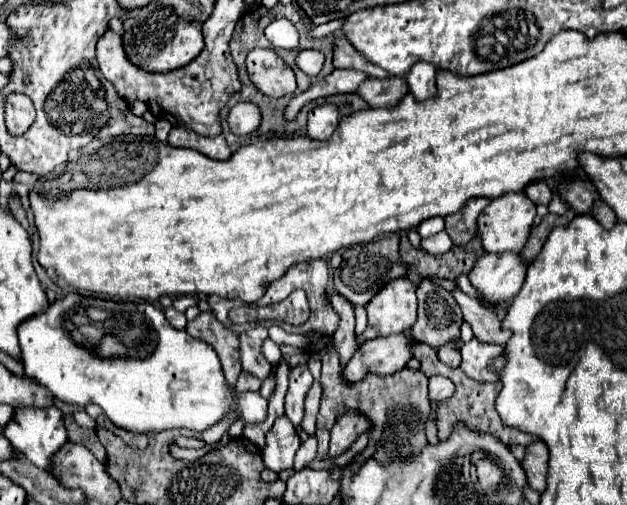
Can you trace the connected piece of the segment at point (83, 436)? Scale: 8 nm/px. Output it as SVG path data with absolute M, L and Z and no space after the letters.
M64 416L64 422L66 422L66 430L68 430L68 438L76 444L82 444L86 446L100 462L106 460L106 452L104 452L104 446L100 444L98 436L94 430L90 428L82 428L76 424L76 420L72 416Z

